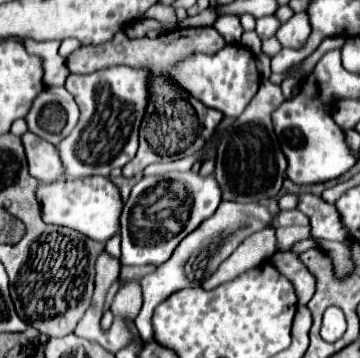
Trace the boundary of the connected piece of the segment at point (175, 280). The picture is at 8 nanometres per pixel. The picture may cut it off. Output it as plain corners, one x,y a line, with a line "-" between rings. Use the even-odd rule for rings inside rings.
221,202
213,218
207,218
199,228
195,228
191,234
187,234
181,240
181,246
177,246
173,258
165,262
165,266
157,266
155,272
145,274
141,279
143,304
137,318
137,330
139,336
149,342
153,340
153,328
151,328
151,316
153,310
167,300
173,292
187,288
187,286
201,286
205,278
209,278
223,260
227,260
233,250
253,232
257,232
257,222
263,222
265,226
283,227
288,225
309,225
309,218
297,209
281,210
276,217
269,214
269,210
261,204
239,204
239,202

